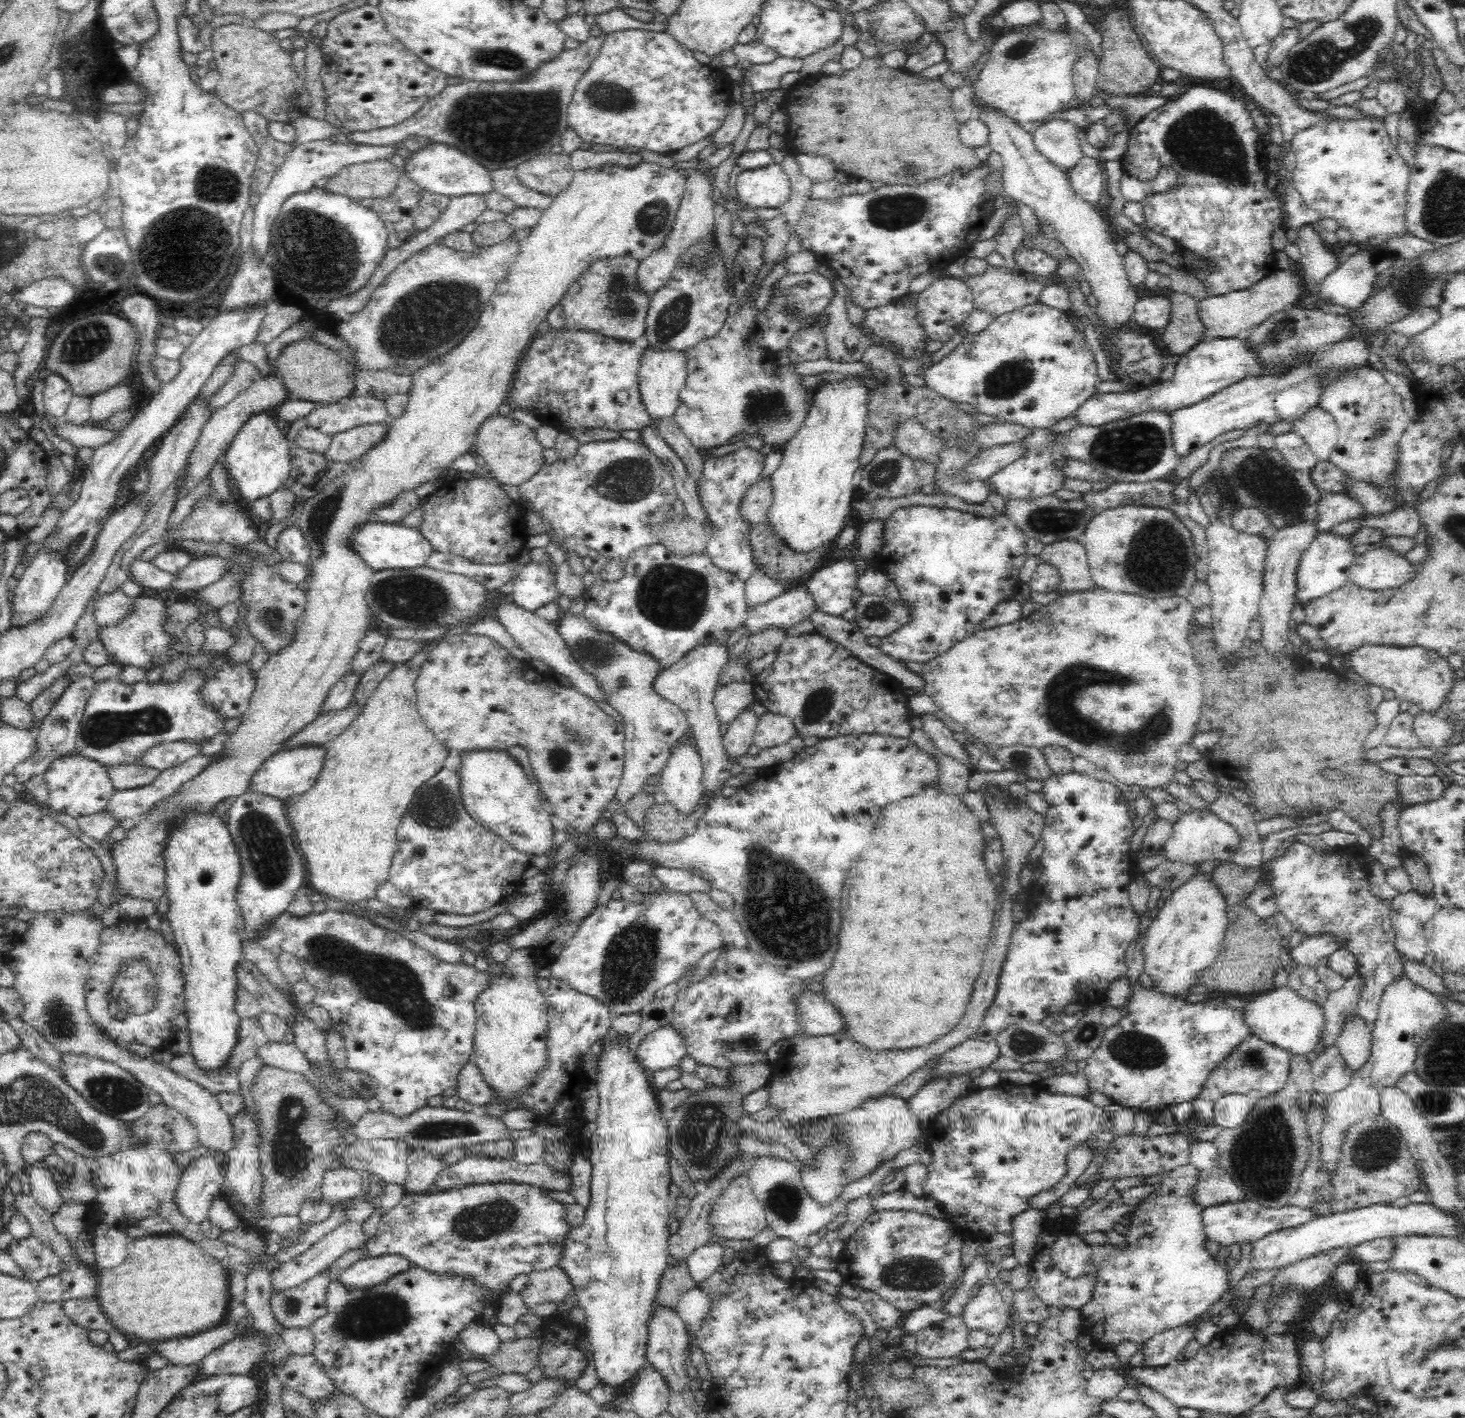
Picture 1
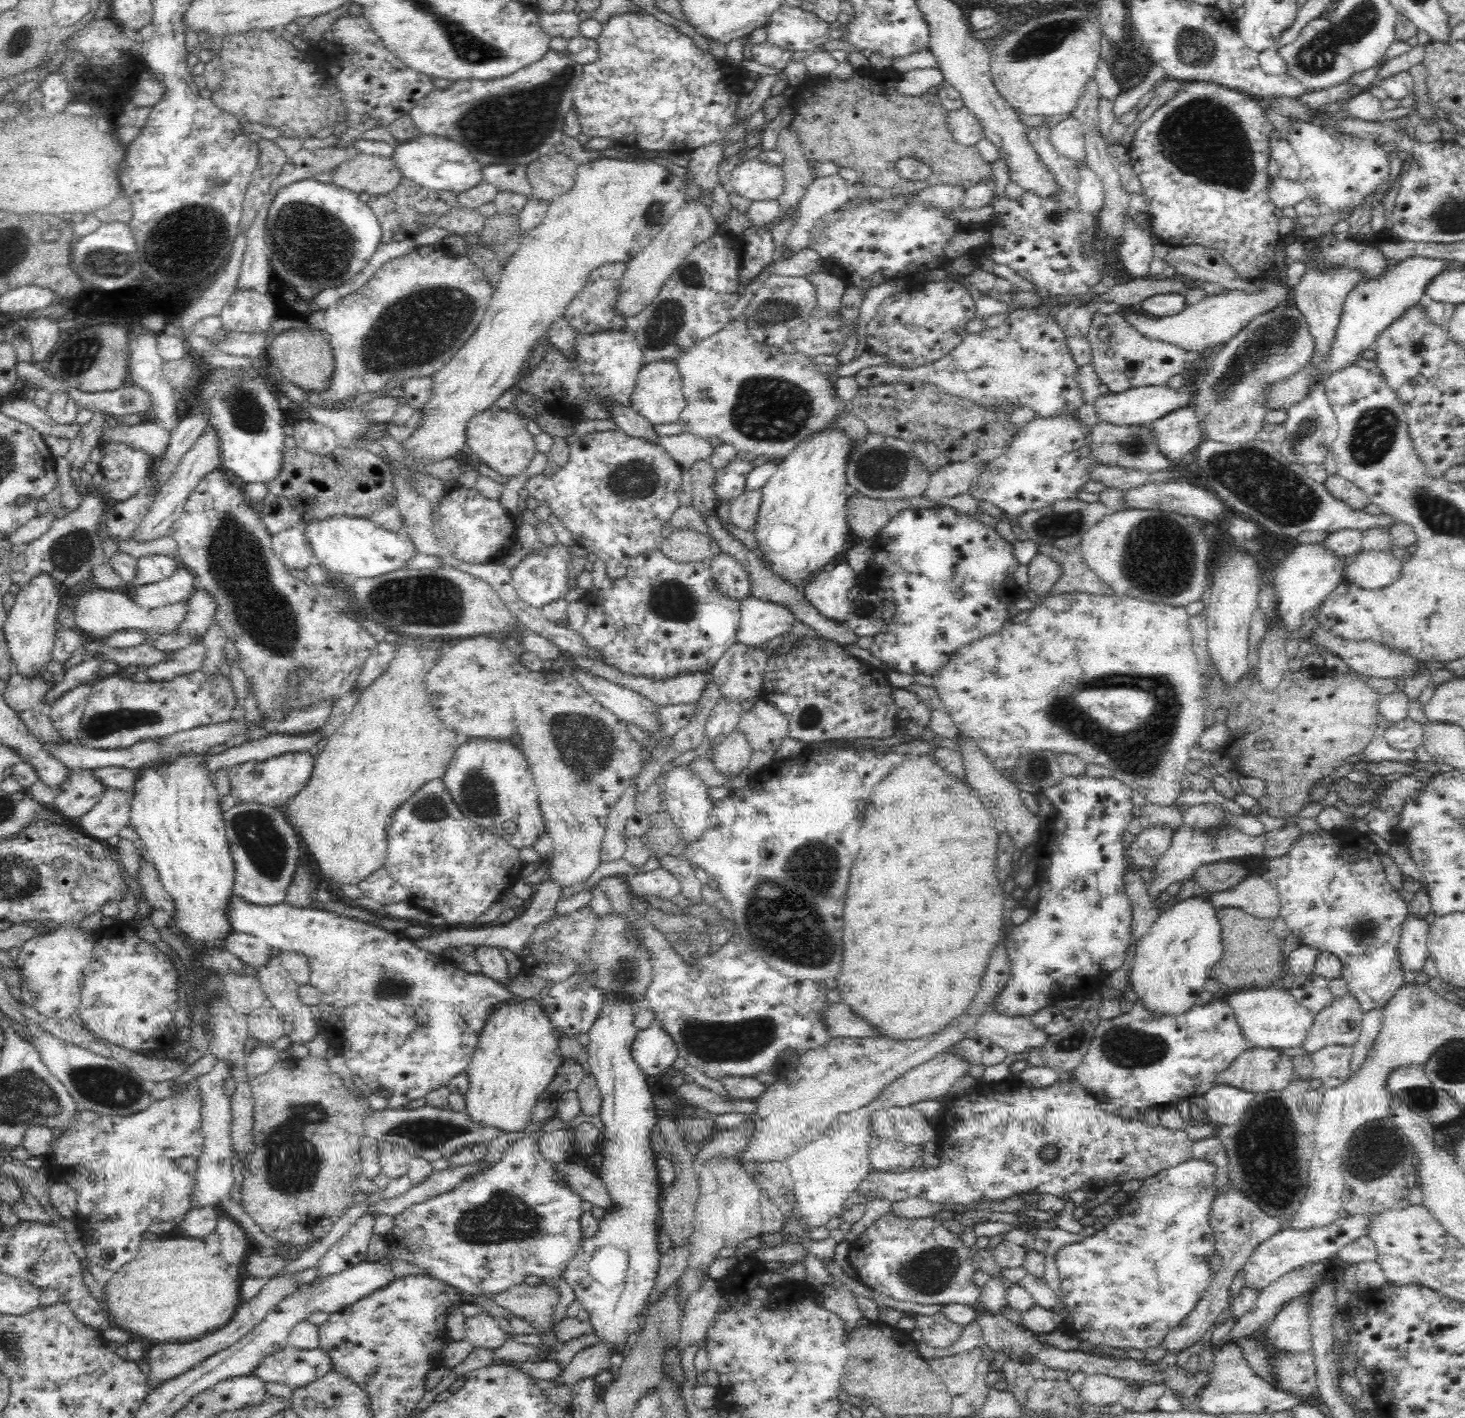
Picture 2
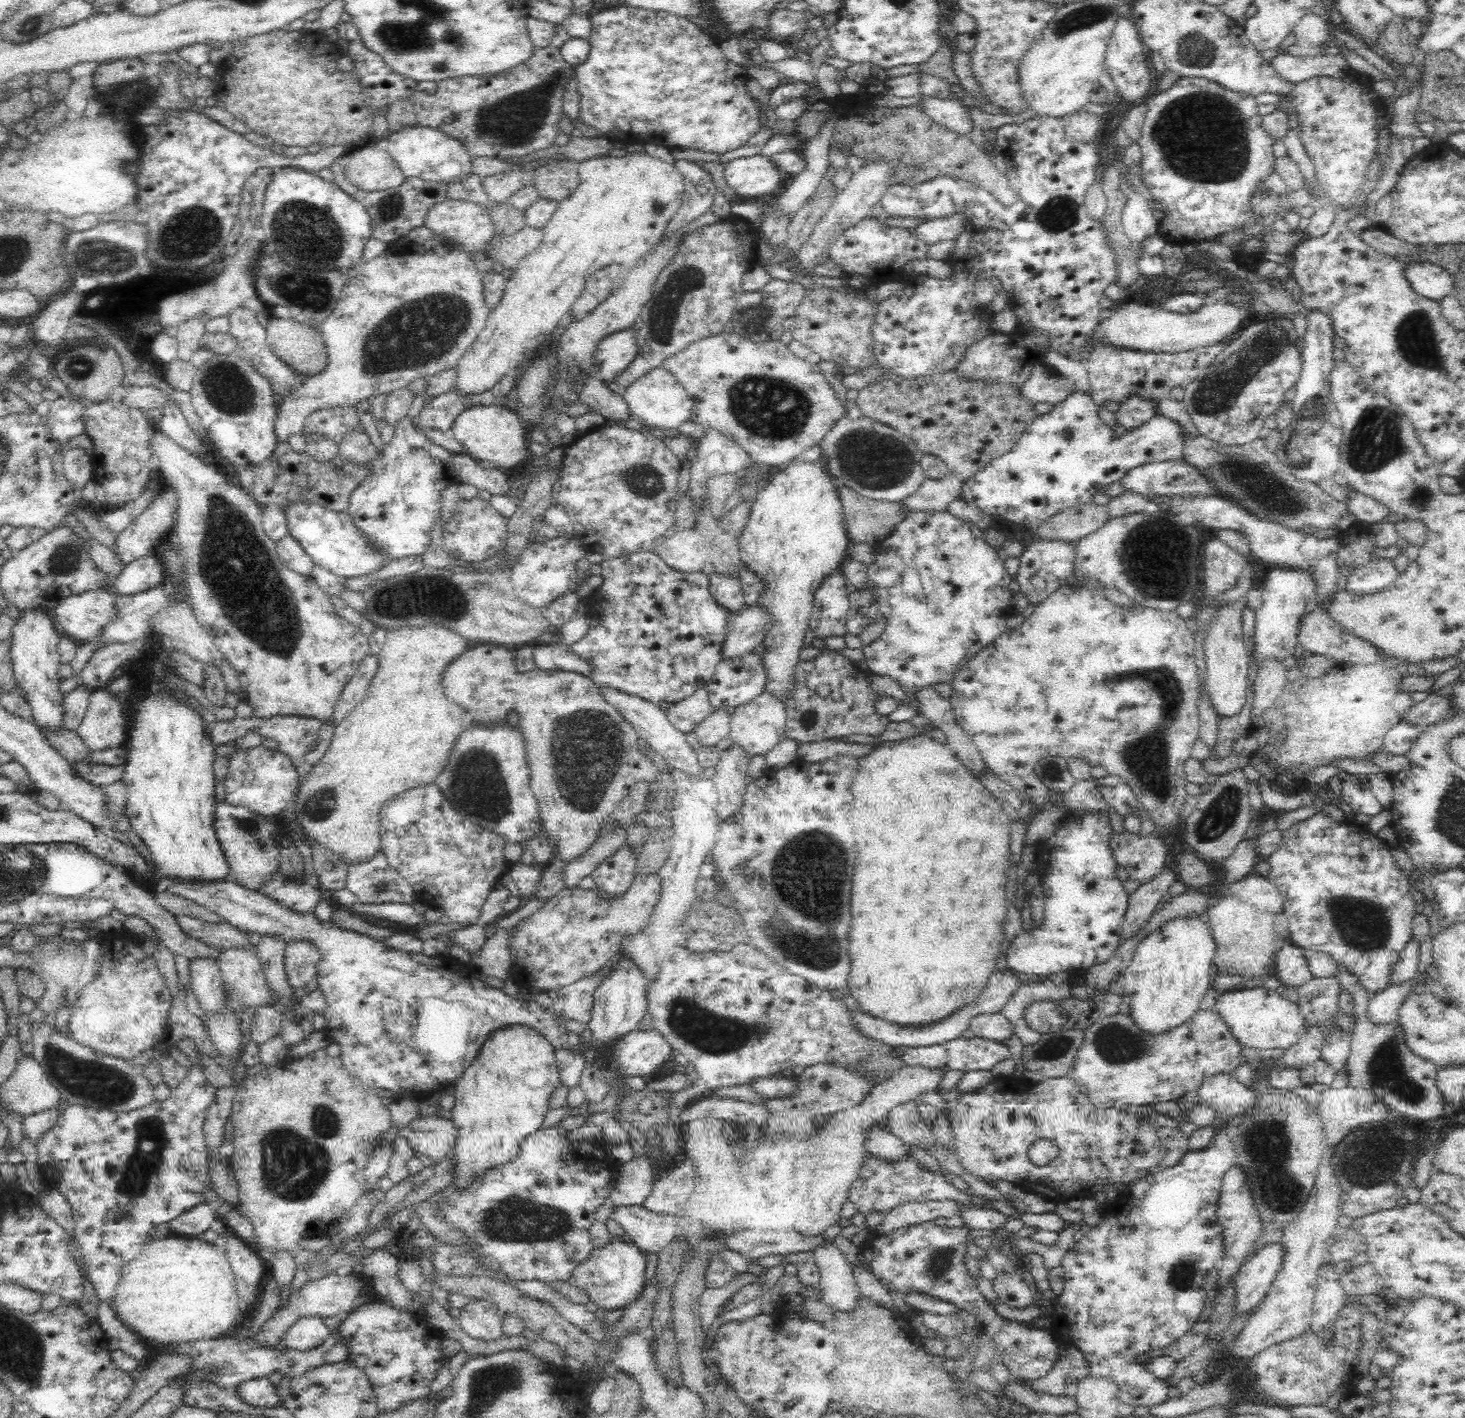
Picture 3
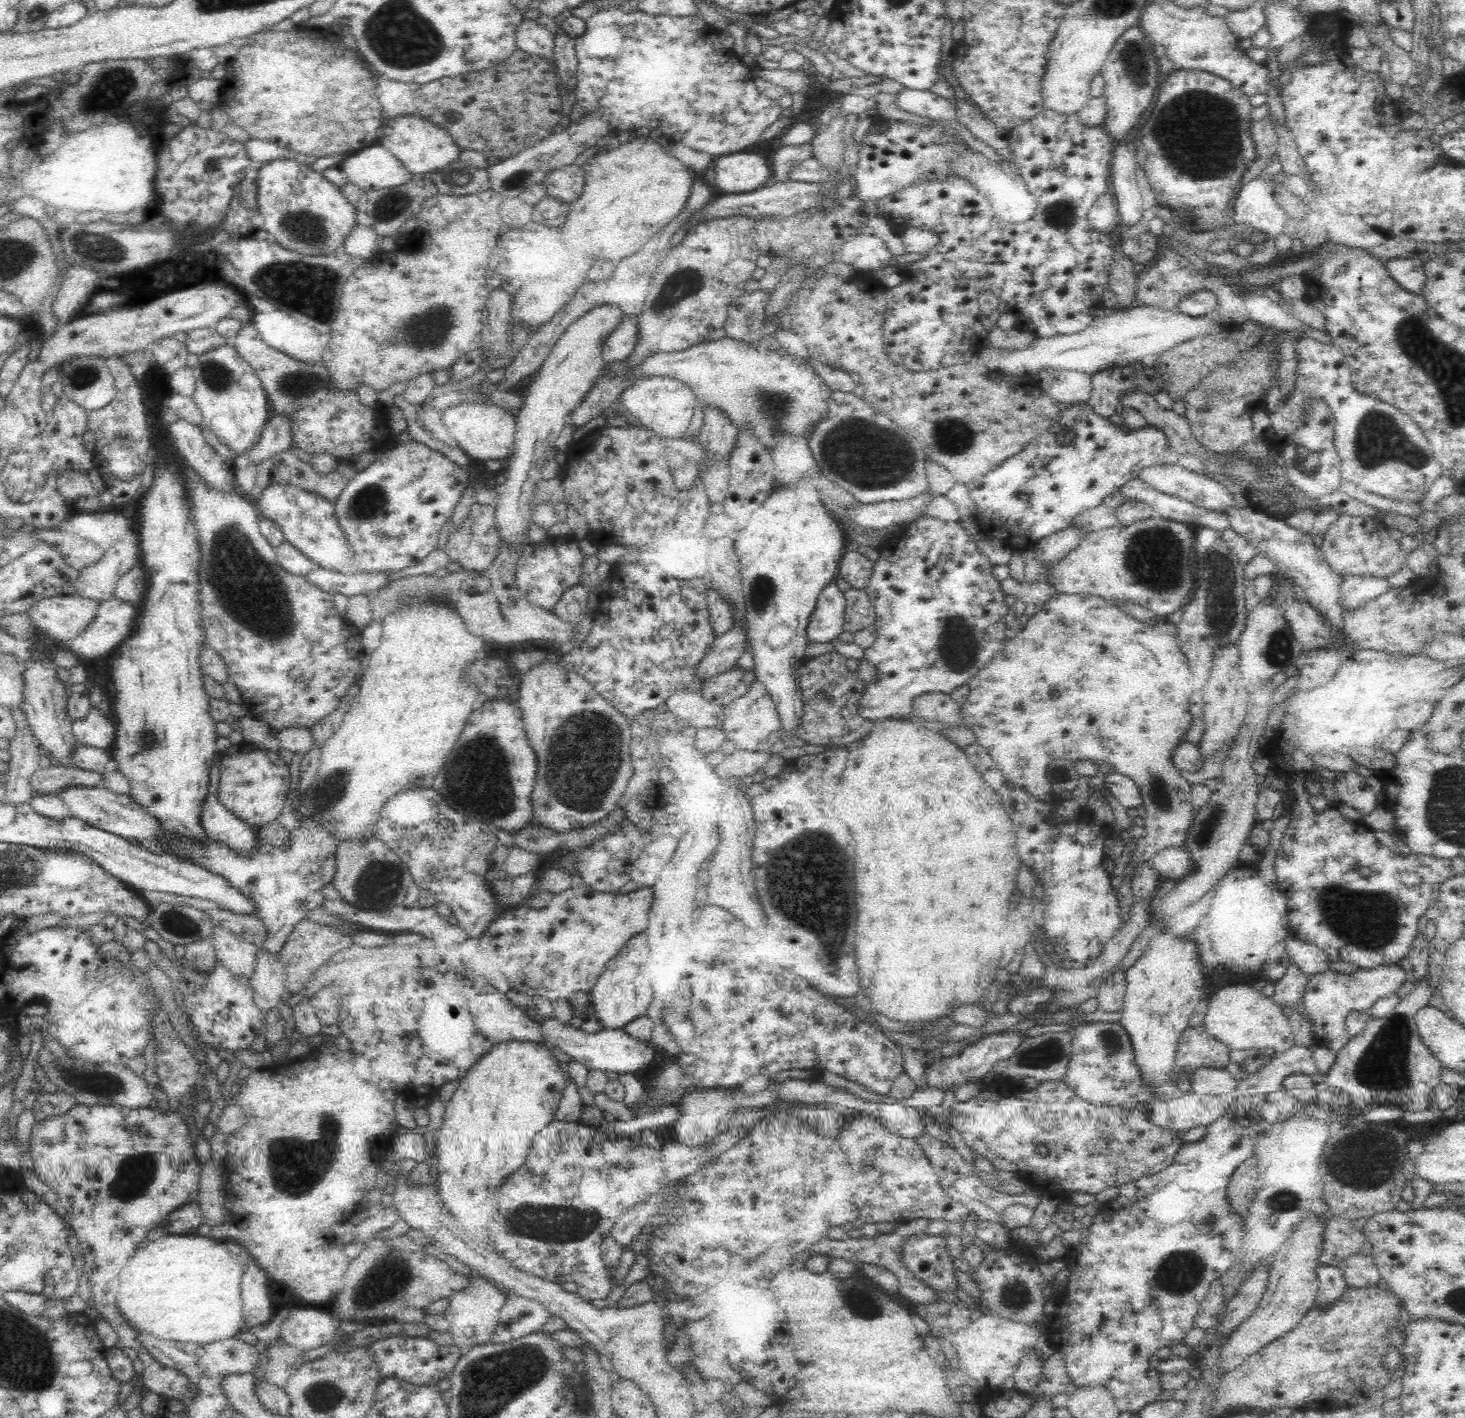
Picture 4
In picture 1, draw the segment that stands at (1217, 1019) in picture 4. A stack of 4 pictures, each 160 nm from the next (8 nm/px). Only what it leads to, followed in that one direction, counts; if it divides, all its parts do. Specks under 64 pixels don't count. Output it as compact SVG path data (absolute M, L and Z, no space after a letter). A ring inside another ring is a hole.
M1284 985L1278 990L1270 990L1252 1000L1244 1000L1242 1019L1249 1027L1252 1036L1263 1042L1276 1045L1292 1055L1306 1055L1314 1050L1321 1040L1321 1031L1325 1026L1322 1007L1314 1001L1299 997L1292 988Z

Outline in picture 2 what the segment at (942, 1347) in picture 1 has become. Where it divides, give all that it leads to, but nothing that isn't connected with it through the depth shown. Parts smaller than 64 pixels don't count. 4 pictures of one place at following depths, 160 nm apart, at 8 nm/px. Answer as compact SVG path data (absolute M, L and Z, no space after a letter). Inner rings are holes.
M942 1314L932 1316L916 1315L916 1327L921 1330L923 1340L928 1346L940 1348L954 1343L959 1338L963 1327L946 1319Z

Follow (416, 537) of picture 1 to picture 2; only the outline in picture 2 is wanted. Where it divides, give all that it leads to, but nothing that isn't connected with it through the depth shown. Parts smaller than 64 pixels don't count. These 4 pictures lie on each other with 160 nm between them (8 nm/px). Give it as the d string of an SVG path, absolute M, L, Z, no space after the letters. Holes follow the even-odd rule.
M328 516L301 525L314 557L328 574L346 579L375 578L402 569L416 554L405 533L390 533L364 517Z

